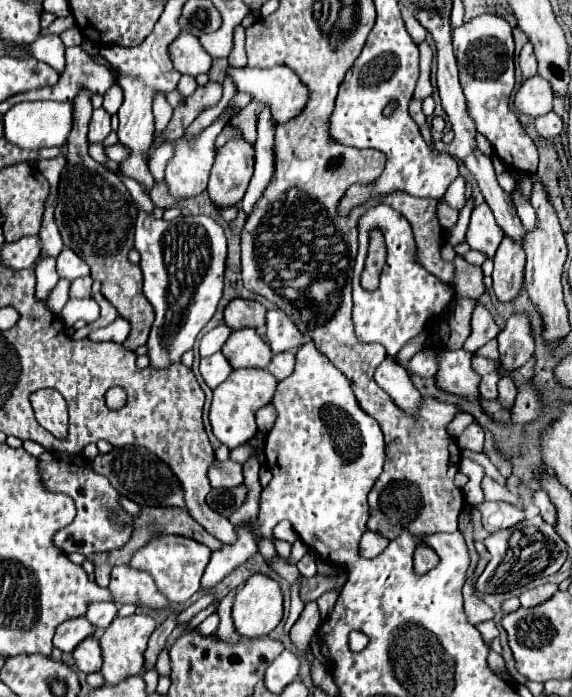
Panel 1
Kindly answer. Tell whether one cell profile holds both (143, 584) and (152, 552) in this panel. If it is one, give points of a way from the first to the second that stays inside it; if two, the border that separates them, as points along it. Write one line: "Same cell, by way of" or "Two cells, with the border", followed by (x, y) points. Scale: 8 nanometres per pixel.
Two cells, with the border (129, 564), (132, 568), (147, 572), (153, 578), (153, 581), (155, 582), (157, 589), (170, 601), (171, 605)

